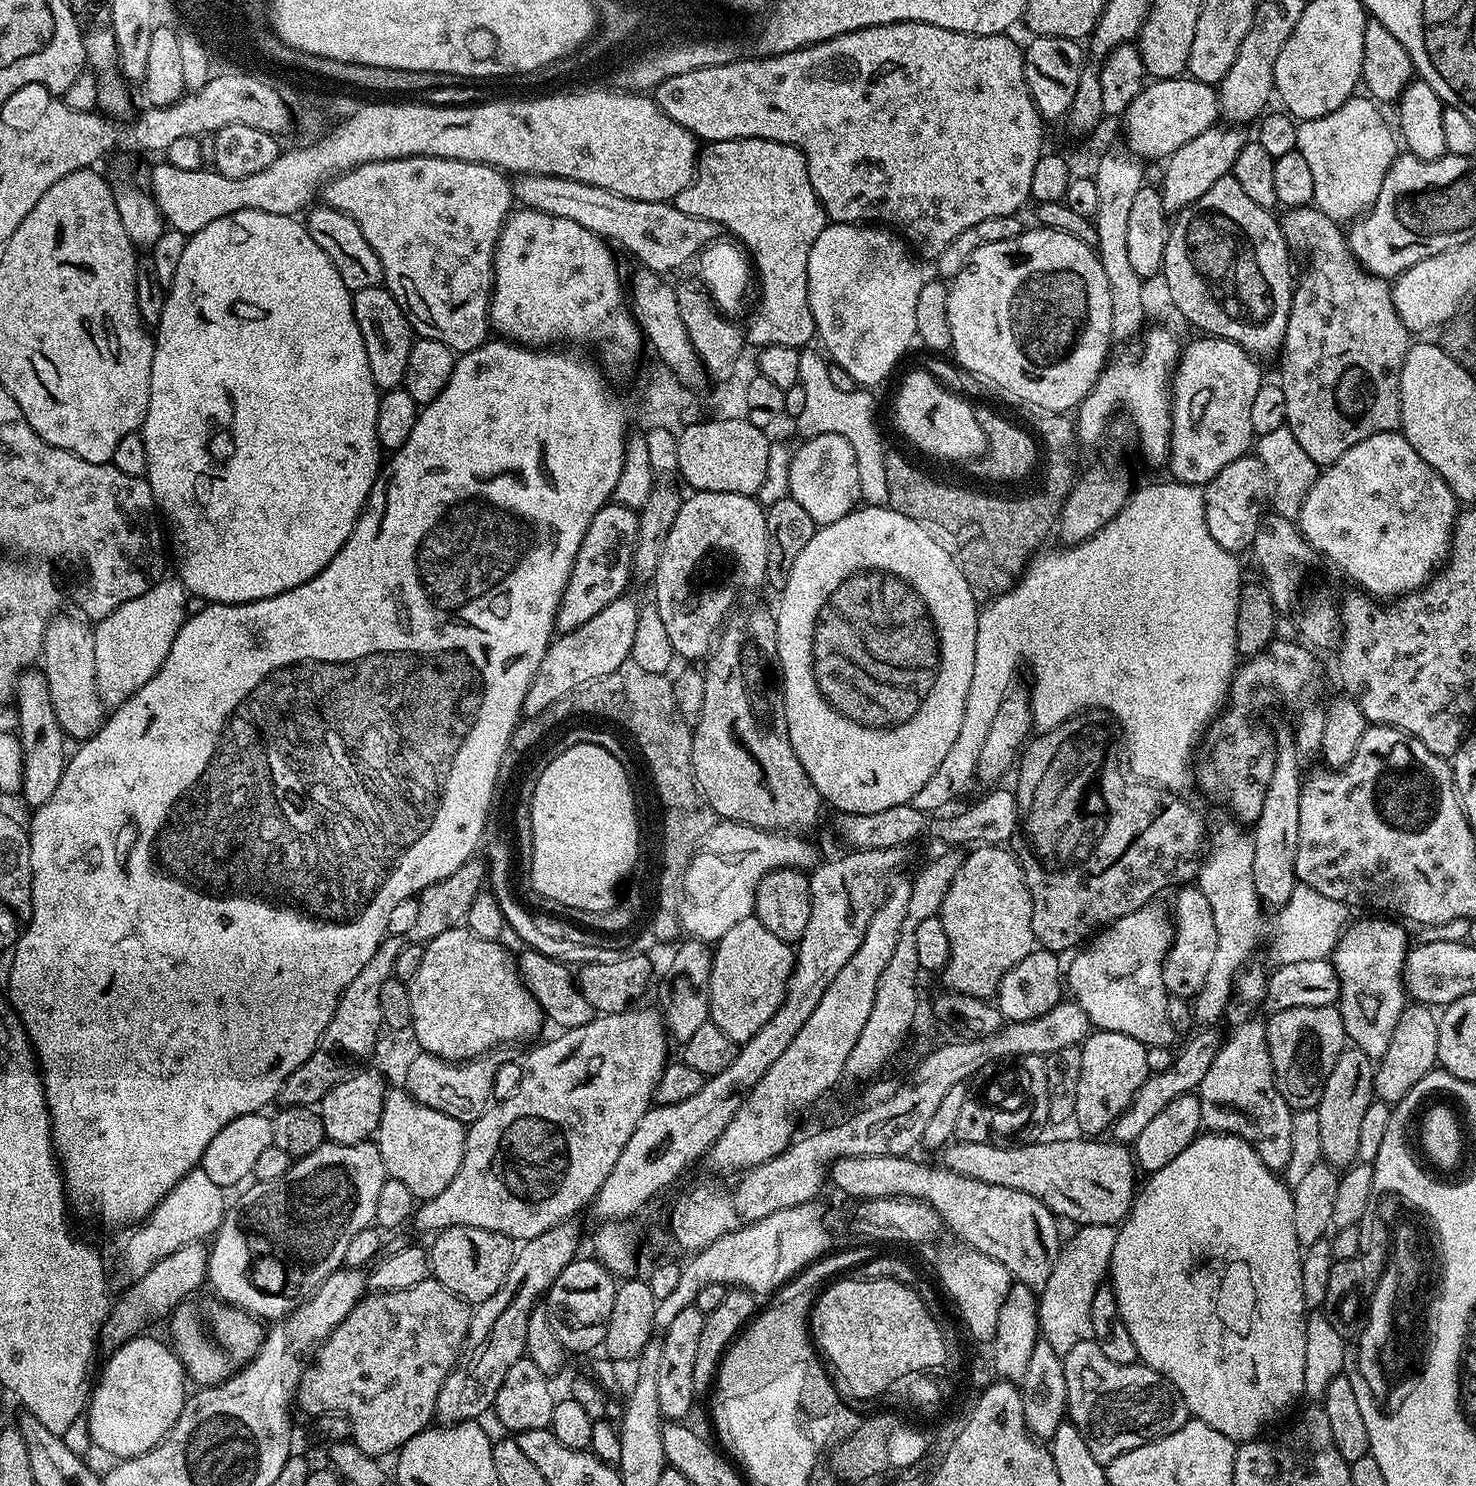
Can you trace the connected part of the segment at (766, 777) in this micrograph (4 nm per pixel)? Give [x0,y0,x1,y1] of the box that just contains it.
[692,615,822,833]

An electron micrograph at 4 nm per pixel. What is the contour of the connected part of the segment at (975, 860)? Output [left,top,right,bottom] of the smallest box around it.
[939,846,1037,998]

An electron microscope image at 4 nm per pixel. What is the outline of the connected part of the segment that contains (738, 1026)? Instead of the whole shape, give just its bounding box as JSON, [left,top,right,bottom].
[710,915,794,1046]

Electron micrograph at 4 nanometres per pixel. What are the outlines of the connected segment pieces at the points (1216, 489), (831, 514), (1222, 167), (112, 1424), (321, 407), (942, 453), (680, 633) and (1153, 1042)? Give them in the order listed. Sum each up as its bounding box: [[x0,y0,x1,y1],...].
[[1204,454,1266,551],[787,434,862,526],[1158,127,1246,214],[86,1334,186,1458],[142,210,382,604],[896,372,988,460],[654,491,768,662],[1066,902,1178,1048]]

